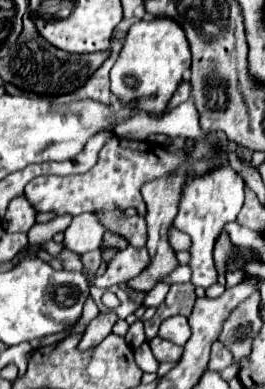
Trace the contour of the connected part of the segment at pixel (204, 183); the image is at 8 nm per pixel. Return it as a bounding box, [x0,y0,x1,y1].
[173,168,245,288]

